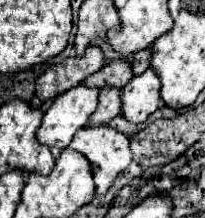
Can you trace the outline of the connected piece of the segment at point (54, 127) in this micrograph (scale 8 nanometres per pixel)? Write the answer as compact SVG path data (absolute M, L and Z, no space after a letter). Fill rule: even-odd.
M84 83L60 93L42 119L36 133L38 141L48 147L68 147L74 133L88 123L90 115L98 107L98 93L100 89L90 89Z

